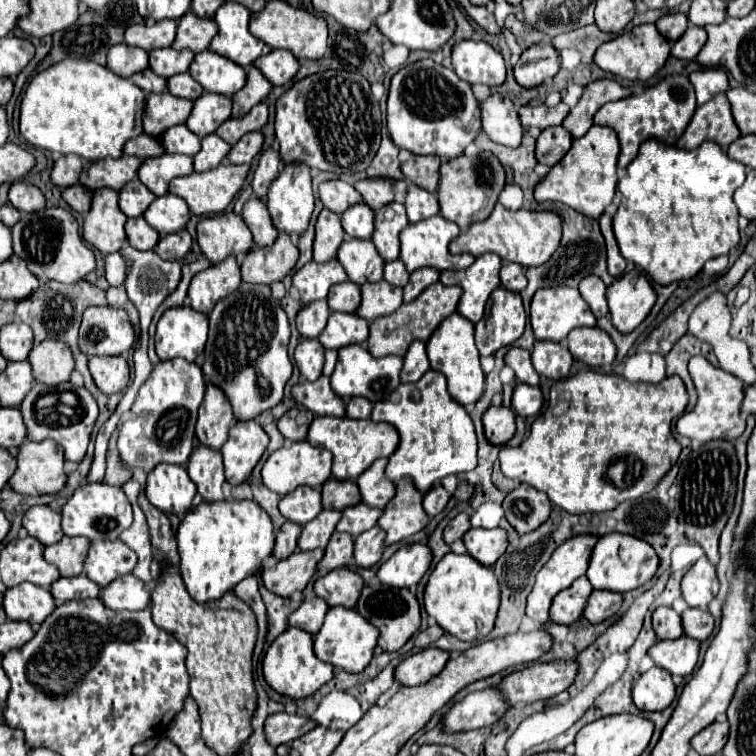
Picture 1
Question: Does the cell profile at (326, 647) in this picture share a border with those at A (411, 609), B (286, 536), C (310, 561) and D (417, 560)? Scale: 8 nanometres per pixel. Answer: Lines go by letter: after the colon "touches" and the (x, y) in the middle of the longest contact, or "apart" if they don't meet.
A: touches (370, 623)
B: apart
C: apart
D: apart

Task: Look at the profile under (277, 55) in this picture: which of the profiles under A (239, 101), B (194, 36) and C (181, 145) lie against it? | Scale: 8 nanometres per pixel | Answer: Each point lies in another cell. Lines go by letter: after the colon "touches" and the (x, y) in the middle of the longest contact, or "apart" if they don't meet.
A: touches (262, 74)
B: apart
C: apart

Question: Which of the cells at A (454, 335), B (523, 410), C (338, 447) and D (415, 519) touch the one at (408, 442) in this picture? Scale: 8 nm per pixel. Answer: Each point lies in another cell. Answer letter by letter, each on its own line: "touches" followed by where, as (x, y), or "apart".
A: touches (447, 387)
B: apart
C: touches (396, 431)
D: touches (413, 483)

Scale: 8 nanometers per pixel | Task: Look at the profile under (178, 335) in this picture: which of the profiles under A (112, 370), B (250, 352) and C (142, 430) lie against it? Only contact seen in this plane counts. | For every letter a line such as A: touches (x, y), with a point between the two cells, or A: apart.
A: apart
B: touches (207, 333)
C: touches (178, 357)

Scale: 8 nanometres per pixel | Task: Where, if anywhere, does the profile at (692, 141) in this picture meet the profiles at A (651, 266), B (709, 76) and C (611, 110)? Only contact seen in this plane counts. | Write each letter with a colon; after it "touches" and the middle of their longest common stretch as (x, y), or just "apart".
A: touches (700, 144)
B: touches (710, 99)
C: touches (686, 126)

